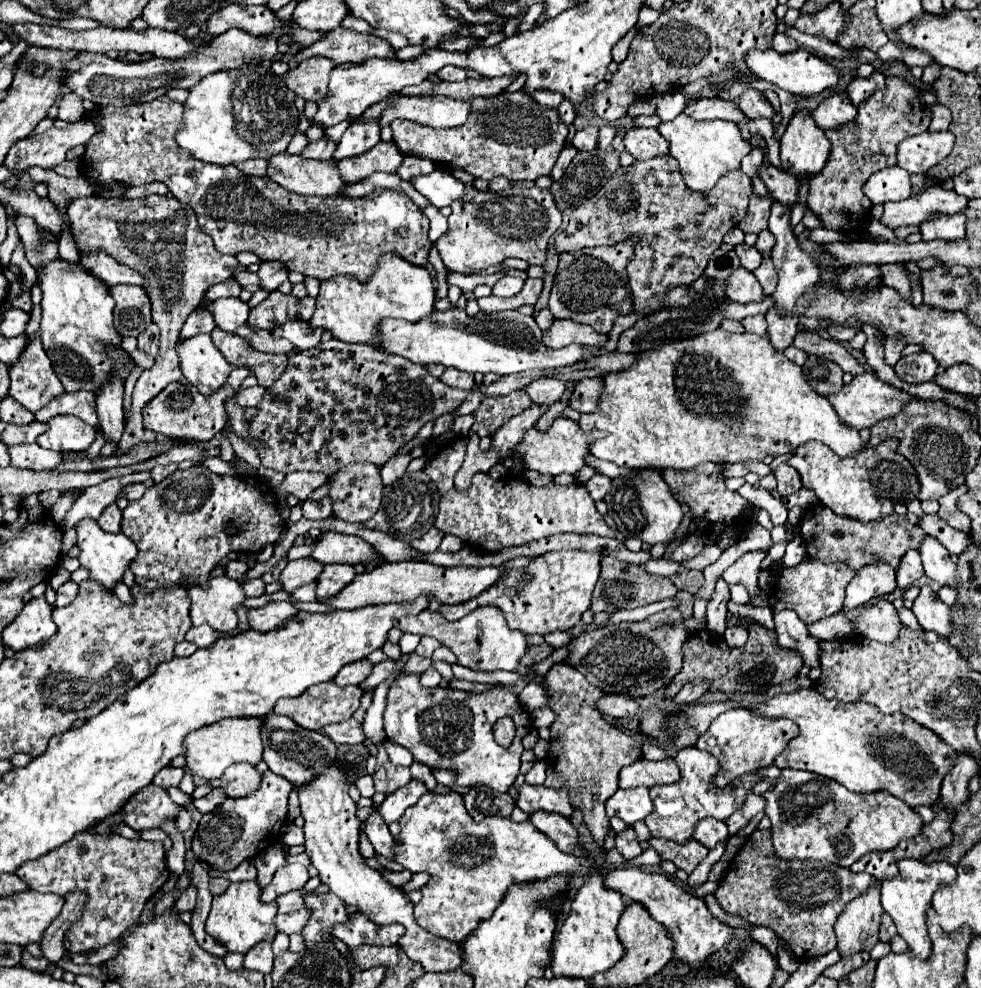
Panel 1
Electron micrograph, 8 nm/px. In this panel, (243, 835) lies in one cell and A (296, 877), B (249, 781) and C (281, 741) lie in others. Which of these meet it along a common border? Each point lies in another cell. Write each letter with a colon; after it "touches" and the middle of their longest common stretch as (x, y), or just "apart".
A: apart
B: touches (249, 793)
C: touches (282, 777)

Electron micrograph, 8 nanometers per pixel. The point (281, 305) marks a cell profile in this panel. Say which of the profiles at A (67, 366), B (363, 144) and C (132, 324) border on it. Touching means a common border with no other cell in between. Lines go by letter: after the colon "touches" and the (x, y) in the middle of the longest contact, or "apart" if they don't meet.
A: apart
B: apart
C: apart

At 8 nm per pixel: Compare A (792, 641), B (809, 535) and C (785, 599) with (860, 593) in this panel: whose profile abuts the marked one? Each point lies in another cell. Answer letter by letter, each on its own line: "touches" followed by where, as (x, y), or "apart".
A: apart
B: touches (877, 561)
C: touches (845, 589)

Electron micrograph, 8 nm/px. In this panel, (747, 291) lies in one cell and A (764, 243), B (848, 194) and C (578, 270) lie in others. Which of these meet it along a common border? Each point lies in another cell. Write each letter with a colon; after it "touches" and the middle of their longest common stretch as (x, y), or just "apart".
A: apart
B: apart
C: apart

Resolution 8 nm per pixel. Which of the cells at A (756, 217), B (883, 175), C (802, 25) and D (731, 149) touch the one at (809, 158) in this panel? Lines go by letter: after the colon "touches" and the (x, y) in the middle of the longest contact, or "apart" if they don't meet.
A: apart
B: apart
C: apart
D: apart

